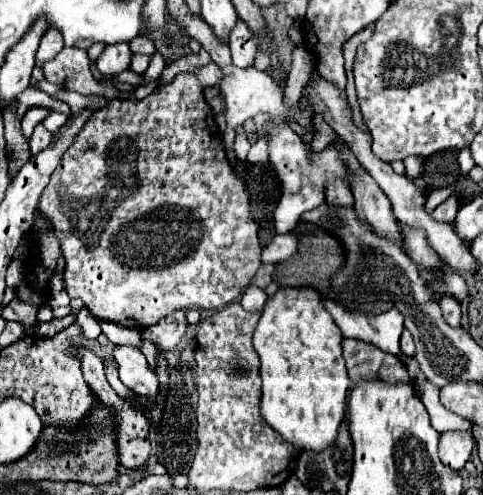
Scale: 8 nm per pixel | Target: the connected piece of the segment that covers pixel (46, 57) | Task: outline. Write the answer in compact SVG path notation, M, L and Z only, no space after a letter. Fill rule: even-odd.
M50 27L44 37L42 37L42 43L40 43L40 49L36 53L36 67L34 67L34 73L32 73L32 83L36 81L42 81L42 73L40 73L40 65L44 61L50 61L52 57L56 57L56 53L60 53L60 49L64 47L64 41L62 41L62 33L60 29L56 27Z

